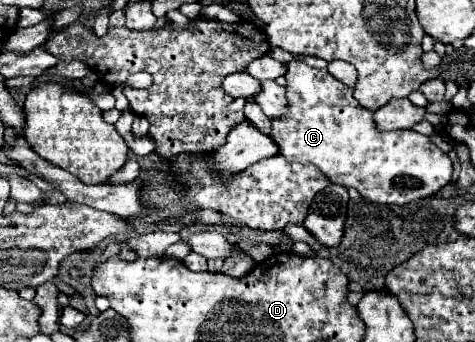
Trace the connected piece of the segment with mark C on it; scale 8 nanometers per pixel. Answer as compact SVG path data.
M292 61L288 63L286 81L288 115L284 119L272 119L272 141L278 145L280 155L284 155L288 161L312 163L332 183L346 189L354 187L364 199L384 205L406 205L410 201L430 197L452 181L452 161L430 141L430 137L410 129L388 133L378 131L374 127L372 111L360 107L352 95L352 89L334 79L326 69L314 69L302 61Z

